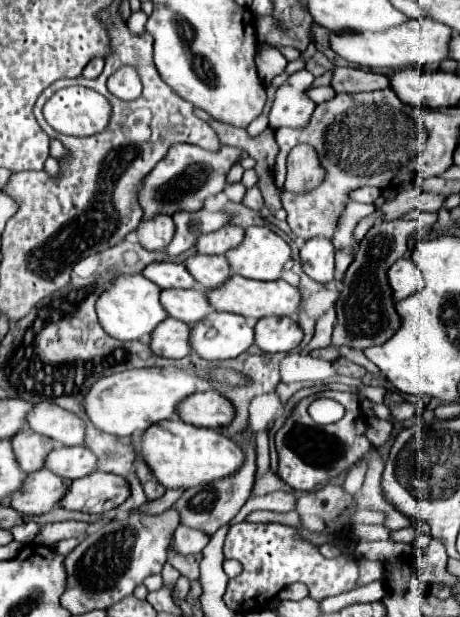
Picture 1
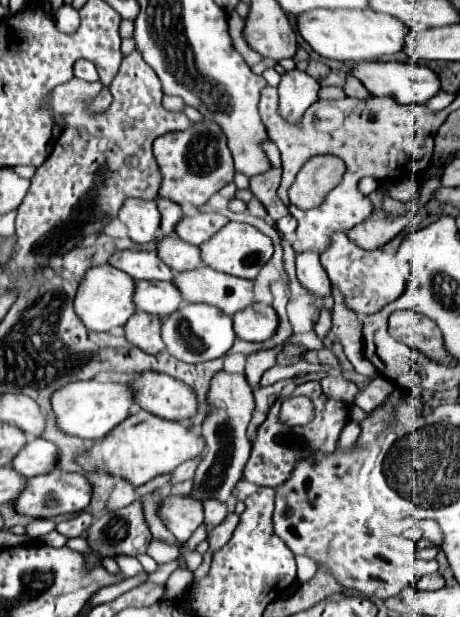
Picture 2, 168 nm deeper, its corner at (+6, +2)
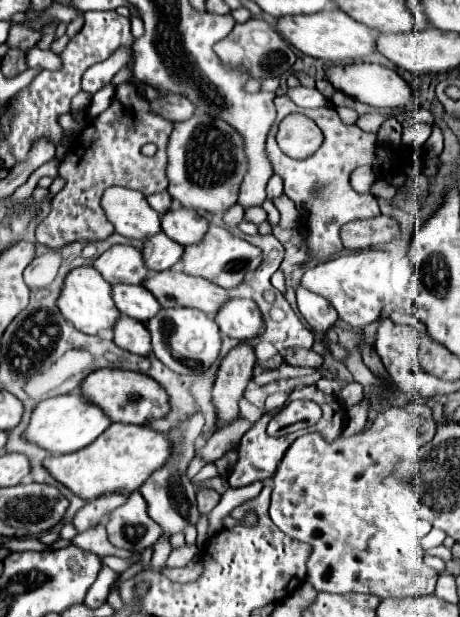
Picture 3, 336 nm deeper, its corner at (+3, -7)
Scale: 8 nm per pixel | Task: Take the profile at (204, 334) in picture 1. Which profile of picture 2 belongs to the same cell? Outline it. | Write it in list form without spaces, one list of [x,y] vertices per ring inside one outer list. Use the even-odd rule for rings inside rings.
[[[189,303],[179,307],[175,313],[161,317],[161,339],[167,353],[175,359],[183,363],[201,363],[223,357],[231,349],[235,333],[229,315],[219,313],[219,309],[207,303]]]

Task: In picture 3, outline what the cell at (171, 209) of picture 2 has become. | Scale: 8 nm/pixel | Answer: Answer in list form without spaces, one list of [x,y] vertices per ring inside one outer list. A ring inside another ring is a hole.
[[[164,190],[164,192],[158,192],[158,194],[148,196],[148,202],[150,202],[150,206],[152,206],[152,208],[154,208],[158,214],[166,214],[166,212],[170,210],[172,198],[170,198],[168,190]]]

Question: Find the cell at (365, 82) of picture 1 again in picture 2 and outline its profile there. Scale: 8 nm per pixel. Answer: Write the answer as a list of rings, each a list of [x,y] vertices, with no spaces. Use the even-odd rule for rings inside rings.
[[[347,75],[345,93],[347,93],[349,97],[353,97],[353,99],[369,99],[369,97],[371,97],[371,93],[369,93],[359,81],[355,81],[355,77],[351,77],[351,75]]]

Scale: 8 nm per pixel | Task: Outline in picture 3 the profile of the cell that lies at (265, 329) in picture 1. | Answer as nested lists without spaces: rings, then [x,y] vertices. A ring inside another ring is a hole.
[[[230,298],[226,306],[218,310],[216,324],[220,326],[224,336],[246,342],[262,334],[264,318],[256,302],[246,300],[246,298]]]

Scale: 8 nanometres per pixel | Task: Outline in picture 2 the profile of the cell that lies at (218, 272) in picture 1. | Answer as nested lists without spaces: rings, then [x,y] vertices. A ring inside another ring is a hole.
[[[175,235],[161,237],[157,241],[157,255],[175,273],[203,265],[203,261],[199,257],[199,247],[187,245],[187,241],[183,241]]]

